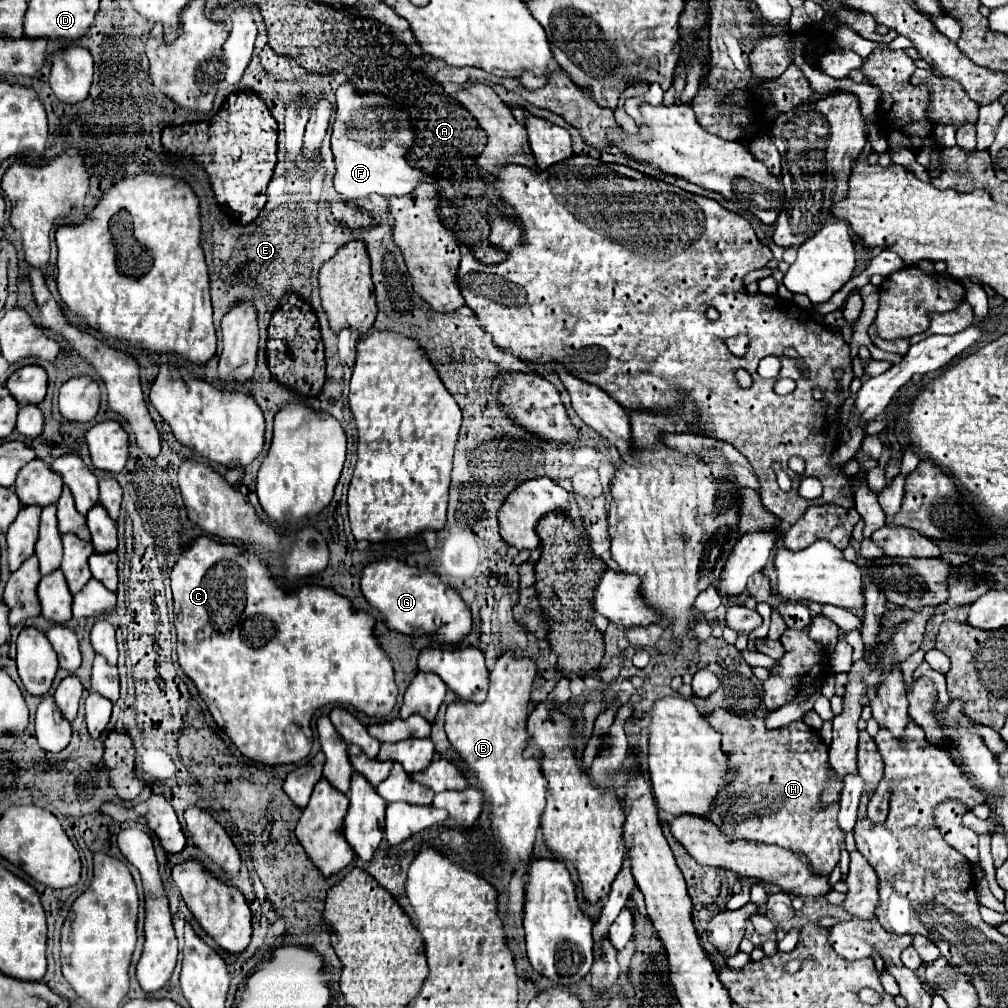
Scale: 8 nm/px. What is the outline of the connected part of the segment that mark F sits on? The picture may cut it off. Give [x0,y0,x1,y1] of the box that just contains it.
[332,121,426,199]

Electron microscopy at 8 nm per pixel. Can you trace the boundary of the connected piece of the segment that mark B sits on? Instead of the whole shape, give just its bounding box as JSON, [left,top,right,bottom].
[446,653,546,871]

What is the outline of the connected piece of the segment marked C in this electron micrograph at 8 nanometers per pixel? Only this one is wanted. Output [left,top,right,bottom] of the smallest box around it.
[170,537,396,765]

